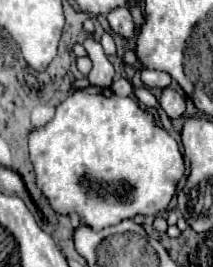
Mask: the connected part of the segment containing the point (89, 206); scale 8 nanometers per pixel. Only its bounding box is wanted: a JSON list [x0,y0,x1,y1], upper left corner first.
[28,86,184,230]

